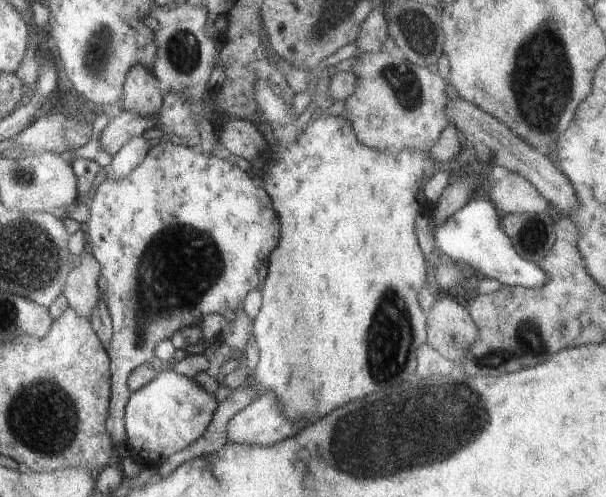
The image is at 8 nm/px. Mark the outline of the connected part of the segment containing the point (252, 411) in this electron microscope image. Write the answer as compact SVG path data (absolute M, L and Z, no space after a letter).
M257 394L254 400L239 410L228 423L227 440L241 445L274 446L286 438L292 438L295 423L285 419L280 412L275 397L270 394Z

